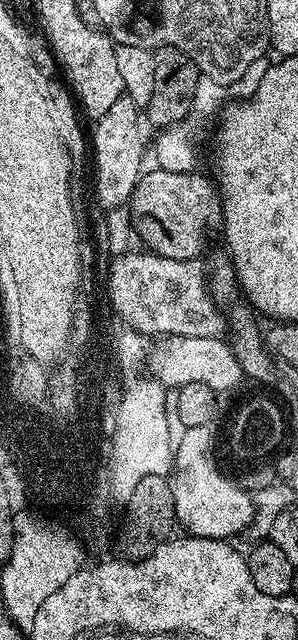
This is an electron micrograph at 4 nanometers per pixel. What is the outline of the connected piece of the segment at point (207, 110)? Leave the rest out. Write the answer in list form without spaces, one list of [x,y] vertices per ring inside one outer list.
[[[266,56],[257,59],[253,63],[253,67],[249,67],[249,71],[245,71],[242,79],[240,81],[234,81],[232,85],[222,85],[221,83],[216,83],[213,79],[200,76],[199,82],[197,83],[197,91],[193,95],[191,114],[185,120],[178,121],[176,125],[170,125],[168,129],[162,130],[158,134],[159,138],[155,141],[154,164],[165,171],[177,171],[178,173],[196,172],[198,165],[195,164],[199,161],[199,144],[203,141],[203,128],[206,127],[207,120],[216,112],[215,117],[232,99],[251,97],[253,91],[257,91],[261,79],[265,79],[265,71],[267,70],[268,64],[269,61]]]

